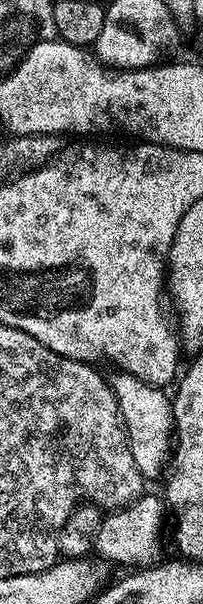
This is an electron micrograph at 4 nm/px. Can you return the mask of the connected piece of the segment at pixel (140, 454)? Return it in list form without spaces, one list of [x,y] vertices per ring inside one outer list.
[[[114,374],[111,386],[119,401],[125,432],[129,438],[131,457],[139,465],[139,473],[147,481],[153,481],[166,474],[175,451],[175,428],[173,426],[173,405],[170,396],[160,387],[141,383],[133,375]]]

